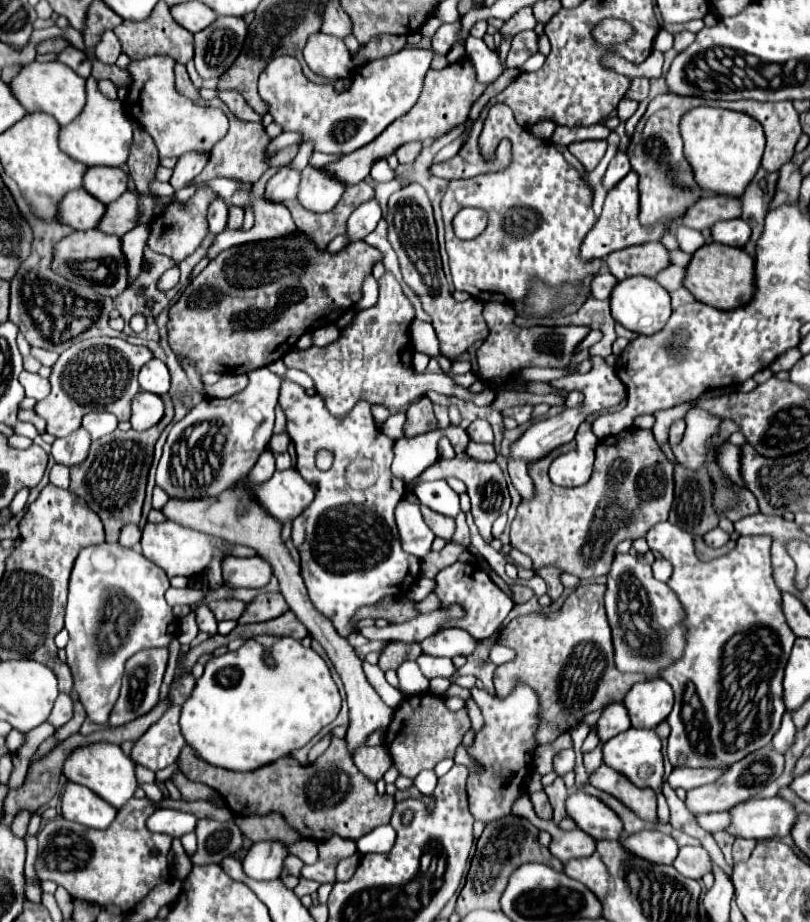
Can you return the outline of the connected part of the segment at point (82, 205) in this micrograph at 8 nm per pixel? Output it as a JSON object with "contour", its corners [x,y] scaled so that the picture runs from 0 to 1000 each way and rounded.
{"contour":[[[90,205],[70,222],[70,240],[88,244],[95,251],[117,248],[130,231],[130,222],[120,218],[115,211],[105,209],[105,205]]]}

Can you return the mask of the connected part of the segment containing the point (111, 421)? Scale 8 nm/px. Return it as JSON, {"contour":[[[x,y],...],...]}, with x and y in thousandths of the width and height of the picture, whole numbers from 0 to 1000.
{"contour":[[[115,446],[102,452],[102,463],[112,470],[112,476],[122,476],[144,465],[144,452],[132,446]]]}

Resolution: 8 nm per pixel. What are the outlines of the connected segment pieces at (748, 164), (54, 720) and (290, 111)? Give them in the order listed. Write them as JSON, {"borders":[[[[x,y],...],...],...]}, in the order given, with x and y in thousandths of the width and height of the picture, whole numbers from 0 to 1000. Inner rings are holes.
{"borders":[[[[858,116],[846,123],[838,140],[846,155],[846,172],[856,183],[860,201],[865,201],[868,207],[880,207],[885,211],[912,214],[940,179],[944,162],[940,133],[912,120]]],[[[73,752],[73,756],[70,756],[70,760],[68,760],[68,767],[65,767],[58,784],[63,784],[68,791],[73,791],[73,789],[78,789],[88,778],[90,778],[90,760],[88,760],[85,754]]],[[[569,21],[562,25],[547,26],[537,38],[535,38],[535,53],[522,55],[517,51],[500,51],[488,60],[473,62],[473,64],[463,64],[456,66],[446,73],[438,73],[436,81],[433,81],[433,94],[416,101],[409,92],[391,92],[386,88],[381,88],[374,77],[372,70],[367,68],[364,62],[342,62],[337,64],[330,75],[322,79],[320,84],[320,103],[322,107],[330,112],[330,123],[337,125],[337,131],[349,140],[349,142],[364,142],[372,146],[372,155],[384,153],[386,155],[386,164],[394,166],[436,166],[438,162],[458,155],[463,149],[468,149],[488,129],[493,129],[495,125],[500,125],[515,110],[520,94],[522,94],[522,86],[525,79],[530,77],[535,57],[554,57],[557,51],[562,51],[562,47],[572,44],[569,40]]]]}

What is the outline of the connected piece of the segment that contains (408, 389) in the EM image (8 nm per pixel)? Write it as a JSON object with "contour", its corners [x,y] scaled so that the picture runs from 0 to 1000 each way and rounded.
{"contour":[[[475,296],[468,305],[465,331],[443,337],[438,348],[431,355],[421,357],[419,370],[404,376],[362,379],[349,387],[349,394],[352,398],[377,402],[389,413],[389,422],[399,428],[411,450],[426,450],[443,433],[451,433],[456,437],[470,437],[483,446],[493,446],[498,439],[510,437],[517,428],[532,422],[574,435],[584,435],[589,440],[604,441],[612,430],[606,422],[584,426],[579,421],[564,418],[546,403],[516,407],[510,405],[510,396],[505,394],[505,385],[510,385],[510,374],[505,381],[507,348],[510,333],[505,324],[498,320],[488,300]]]}

